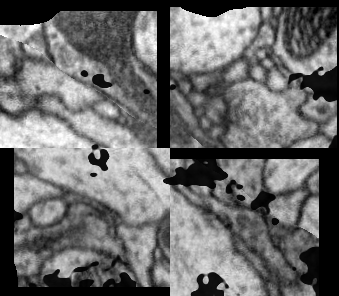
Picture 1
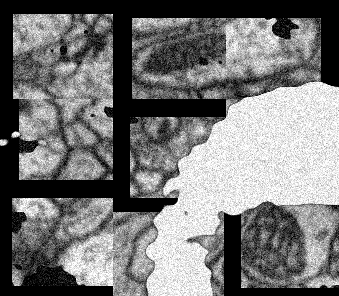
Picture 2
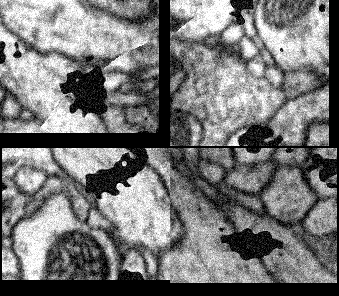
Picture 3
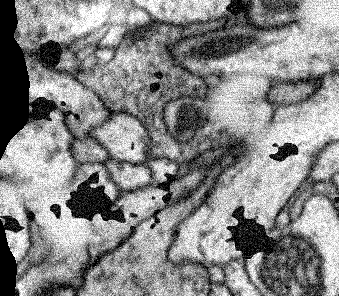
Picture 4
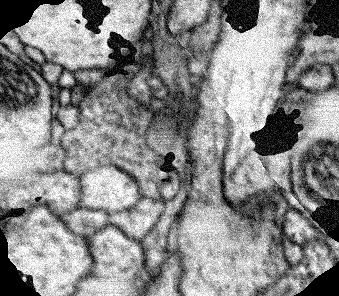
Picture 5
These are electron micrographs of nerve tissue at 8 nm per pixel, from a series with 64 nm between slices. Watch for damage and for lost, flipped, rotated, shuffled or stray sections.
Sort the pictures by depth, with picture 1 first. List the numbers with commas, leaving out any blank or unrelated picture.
1, 5, 3, 4, 2

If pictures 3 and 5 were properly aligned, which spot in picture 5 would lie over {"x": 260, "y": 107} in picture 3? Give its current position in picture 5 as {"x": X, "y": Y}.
{"x": 86, "y": 158}

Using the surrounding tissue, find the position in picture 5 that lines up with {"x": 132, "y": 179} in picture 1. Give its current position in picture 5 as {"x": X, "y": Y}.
{"x": 236, "y": 108}

